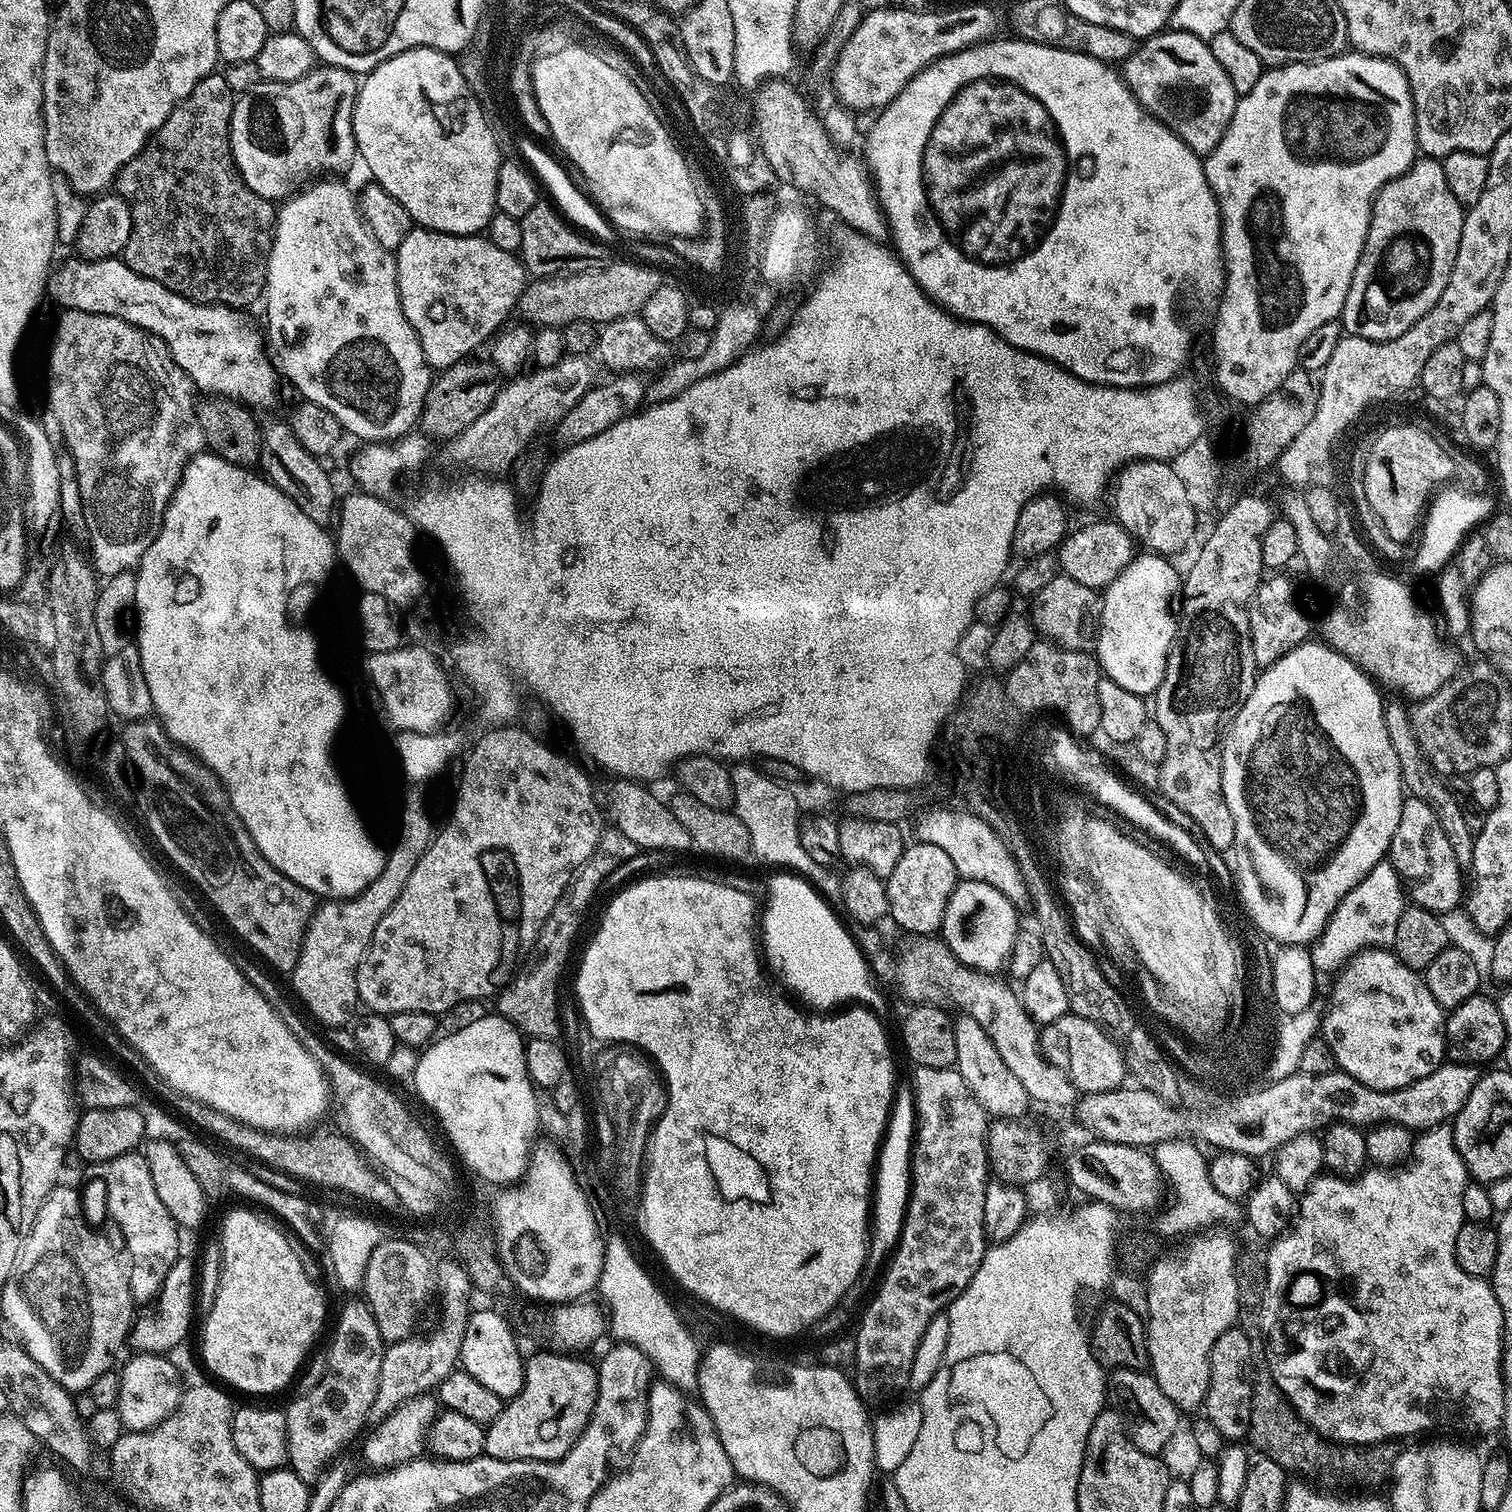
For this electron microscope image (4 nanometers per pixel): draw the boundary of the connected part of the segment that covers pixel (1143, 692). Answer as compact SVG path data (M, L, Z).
M1143 554L1137 555L1130 563L1122 570L1122 574L1118 574L1118 578L1114 578L1114 582L1109 584L1102 592L1102 603L1100 606L1100 631L1096 638L1096 646L1094 655L1102 669L1103 675L1107 679L1118 682L1118 686L1122 686L1122 690L1130 690L1134 694L1148 698L1151 697L1151 692L1159 693L1161 691L1160 683L1164 680L1164 675L1168 672L1168 655L1172 652L1172 643L1176 640L1176 616L1172 613L1172 599L1178 596L1182 588L1181 573L1176 573L1176 568L1172 565L1171 559L1165 558L1159 554Z

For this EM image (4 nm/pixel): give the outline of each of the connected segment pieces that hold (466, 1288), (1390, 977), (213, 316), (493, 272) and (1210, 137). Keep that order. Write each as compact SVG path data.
M452 1258L442 1261L440 1266L438 1264L434 1277L435 1291L438 1294L440 1292L440 1321L437 1322L436 1329L425 1336L411 1334L404 1340L389 1343L385 1347L373 1413L393 1412L402 1402L439 1389L440 1383L451 1372L457 1371L462 1350L462 1334L466 1334L466 1322L470 1315L468 1299L474 1295L474 1287L463 1264Z
M1392 950L1359 952L1335 980L1332 1005L1322 1016L1322 1039L1330 1046L1339 1071L1385 1092L1410 1086L1445 1063L1445 1009L1434 1002L1423 975L1404 965Z
M120 258L76 260L66 261L60 269L57 267L50 280L51 299L53 296L61 304L61 309L77 308L90 314L117 316L142 330L153 332L168 345L168 352L175 364L192 379L193 385L199 391L200 388L204 391L204 394L234 400L252 410L268 408L275 402L278 373L272 365L272 358L266 347L265 333L256 329L256 324L247 316L247 311L230 308L227 304L196 304L193 300L174 294L174 290L154 282L154 278L146 278L130 270Z
M413 226L406 238L394 249L396 257L396 289L402 302L402 310L418 334L422 354L428 367L443 370L451 364L471 357L472 352L483 340L491 341L498 330L505 327L504 319L513 315L519 305L520 296L526 287L526 269L519 255L498 250L494 242L483 235L455 236L445 232L435 232L429 228Z
M1165 30L1147 37L1122 64L1122 79L1148 115L1161 120L1191 152L1207 154L1230 126L1238 99L1226 70L1218 66L1212 45L1189 32Z

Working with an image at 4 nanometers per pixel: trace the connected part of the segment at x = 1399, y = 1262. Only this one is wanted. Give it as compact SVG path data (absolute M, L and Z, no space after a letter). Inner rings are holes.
M1441 1126L1438 1128L1428 1129L1427 1132L1423 1133L1423 1135L1421 1135L1419 1139L1415 1141L1414 1148L1418 1153L1418 1156L1420 1152L1420 1161L1418 1161L1417 1164L1409 1163L1407 1166L1404 1166L1409 1166L1409 1168L1401 1167L1399 1170L1388 1171L1383 1167L1376 1166L1371 1169L1373 1172L1371 1172L1371 1170L1365 1170L1355 1178L1345 1178L1331 1174L1321 1174L1317 1176L1316 1179L1312 1181L1310 1187L1308 1187L1308 1191L1299 1197L1298 1215L1295 1217L1294 1223L1291 1225L1290 1230L1285 1231L1284 1235L1275 1241L1275 1244L1282 1246L1286 1252L1290 1252L1290 1254L1296 1254L1296 1256L1298 1256L1298 1254L1312 1254L1312 1252L1318 1252L1318 1250L1320 1250L1320 1254L1322 1254L1322 1252L1330 1252L1330 1254L1334 1254L1334 1258L1346 1258L1346 1268L1348 1268L1348 1272L1350 1272L1350 1274L1356 1274L1357 1280L1360 1280L1360 1284L1364 1284L1364 1288L1380 1288L1380 1292L1384 1292L1384 1296L1376 1296L1376 1304L1372 1304L1372 1308L1376 1308L1376 1312L1380 1312L1382 1320L1388 1320L1388 1344L1392 1344L1392 1348L1396 1348L1396 1352L1400 1352L1400 1412L1388 1412L1388 1432L1398 1432L1402 1438L1409 1438L1409 1436L1414 1435L1415 1432L1427 1433L1429 1430L1432 1430L1432 1416L1436 1416L1436 1412L1440 1412L1440 1416L1444 1416L1444 1430L1454 1430L1454 1428L1457 1428L1457 1430L1460 1432L1499 1433L1504 1422L1504 1373L1502 1371L1504 1319L1502 1318L1502 1310L1498 1306L1498 1298L1494 1294L1491 1283L1489 1283L1487 1279L1483 1279L1482 1283L1476 1284L1476 1276L1466 1274L1466 1270L1462 1270L1458 1266L1456 1255L1454 1254L1454 1238L1458 1238L1458 1230L1463 1226L1463 1224L1466 1223L1464 1219L1464 1211L1462 1210L1462 1194L1470 1183L1470 1177L1468 1175L1468 1171L1466 1170L1466 1166L1462 1162L1462 1158L1458 1154L1458 1150L1454 1146L1454 1138L1452 1137L1451 1127Z

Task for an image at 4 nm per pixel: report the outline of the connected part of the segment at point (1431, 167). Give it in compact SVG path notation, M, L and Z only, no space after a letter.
M1436 158L1413 160L1403 174L1388 181L1377 192L1372 202L1366 242L1362 246L1358 266L1354 266L1350 290L1339 315L1343 331L1347 335L1367 340L1393 340L1406 334L1406 330L1410 330L1410 326L1414 326L1422 314L1432 309L1442 290L1446 290L1450 270L1454 270L1454 258L1458 258L1458 242L1462 242L1465 211L1465 205L1460 204L1454 194L1450 194L1450 186L1446 186L1444 165Z

